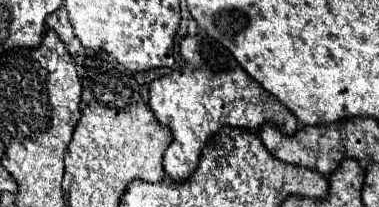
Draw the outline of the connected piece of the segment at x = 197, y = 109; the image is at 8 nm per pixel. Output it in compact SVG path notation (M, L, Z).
M204 31L180 39L180 69L150 83L150 109L172 133L172 143L164 151L164 171L172 181L188 179L198 167L202 147L224 125L260 131L262 123L274 121L286 135L294 135L298 121L272 93L248 77L232 53L218 45Z

